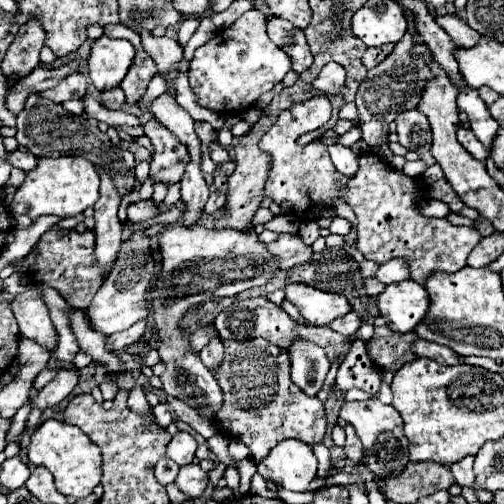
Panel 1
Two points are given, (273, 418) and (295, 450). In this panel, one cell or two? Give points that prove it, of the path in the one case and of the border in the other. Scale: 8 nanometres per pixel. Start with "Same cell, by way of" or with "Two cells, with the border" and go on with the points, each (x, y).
Two cells, with the border (256, 464), (262, 458), (265, 458), (270, 453), (270, 450), (282, 440), (300, 439), (302, 442), (311, 445)

